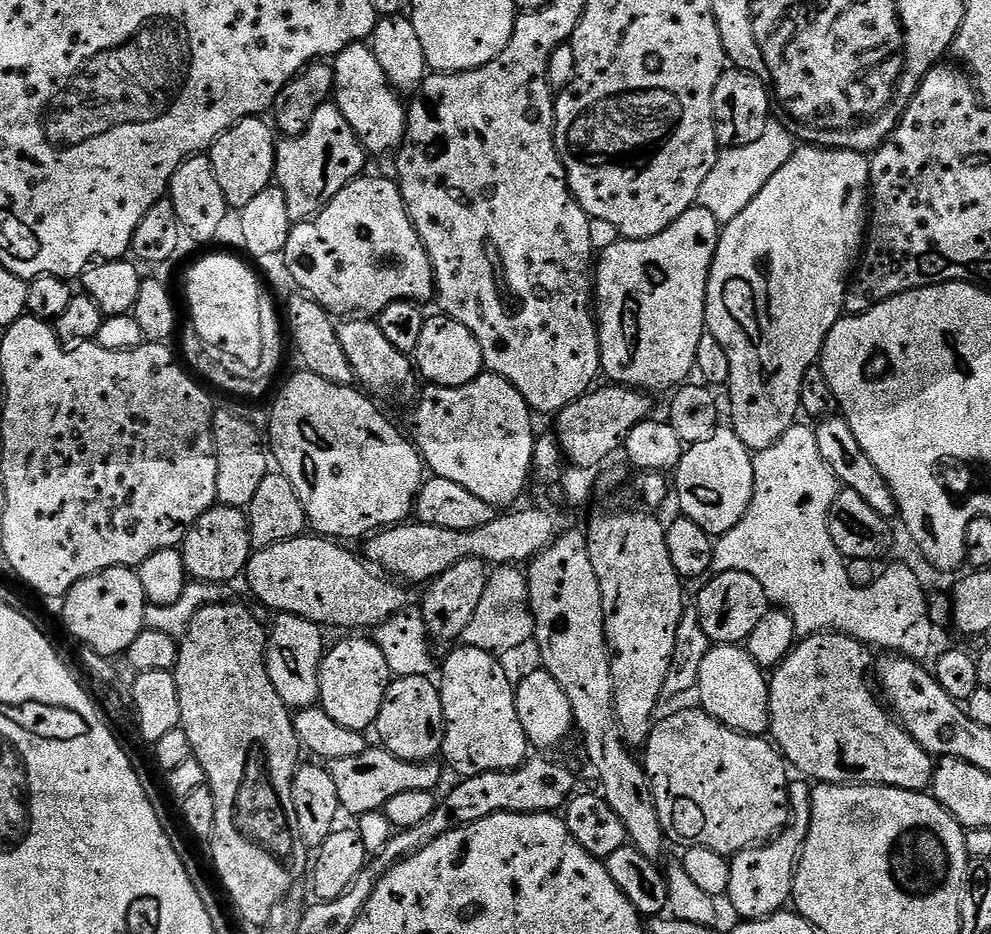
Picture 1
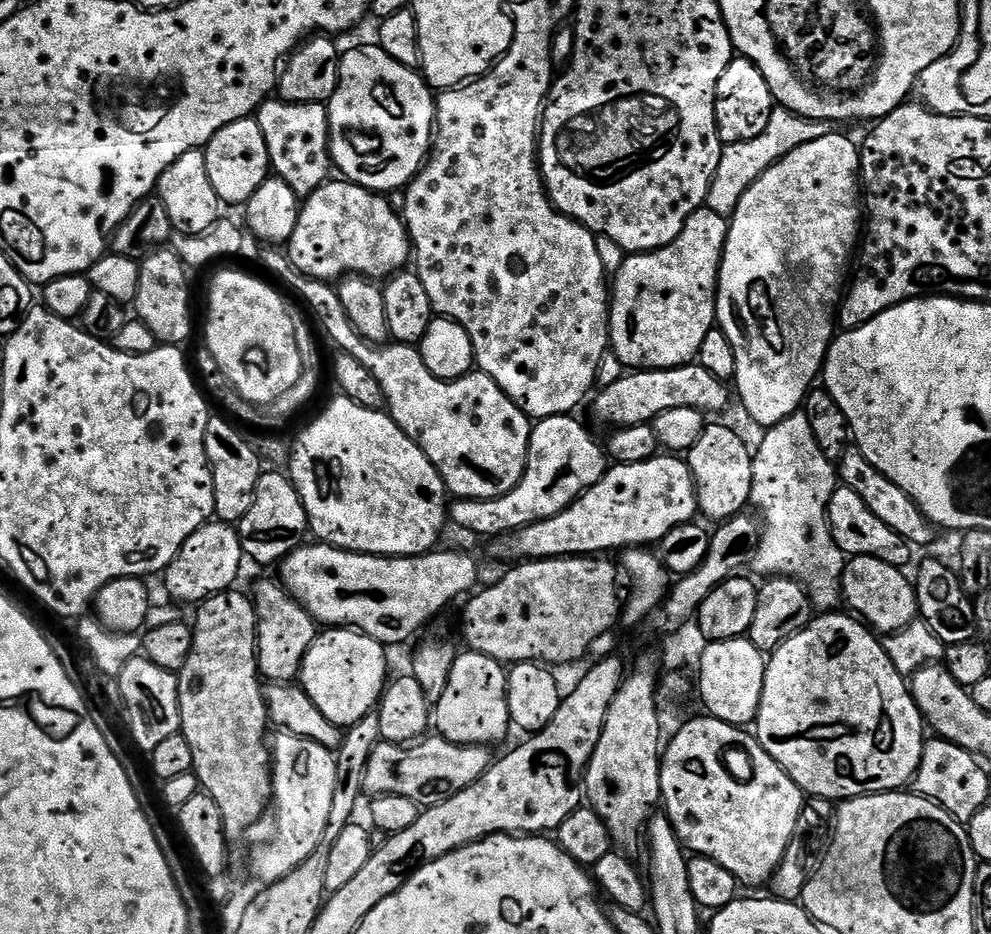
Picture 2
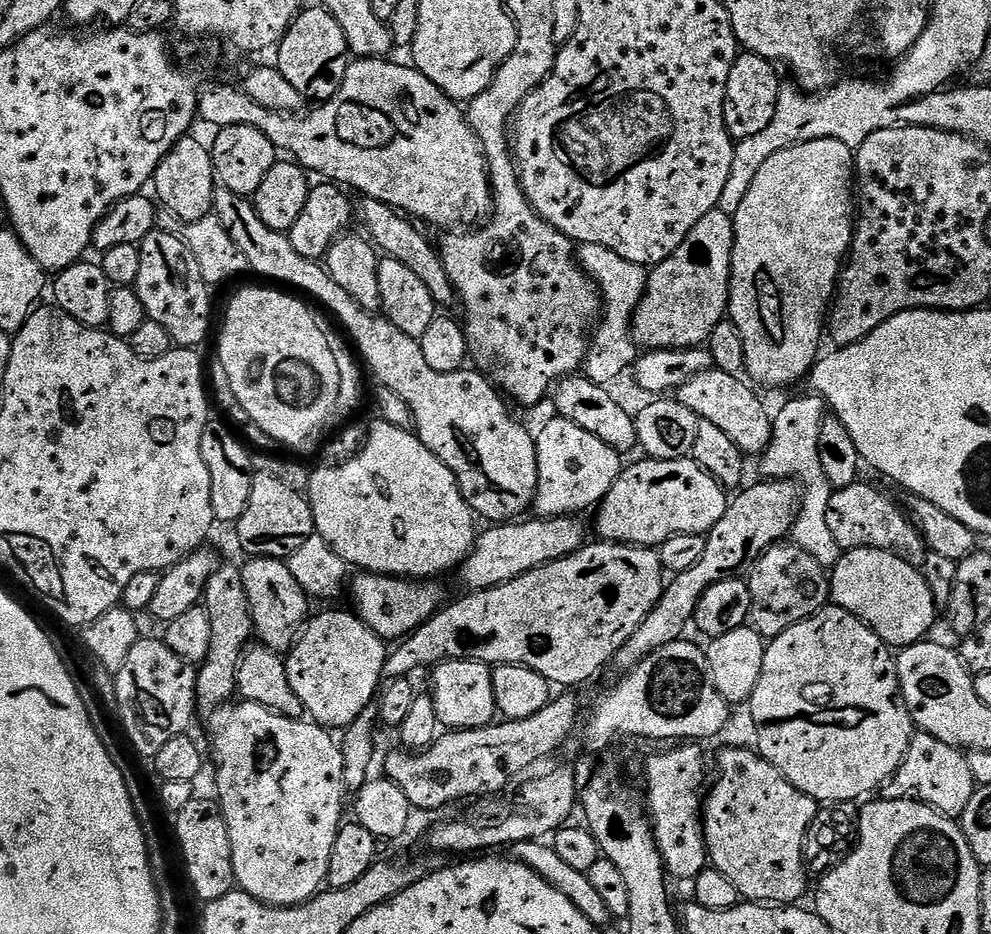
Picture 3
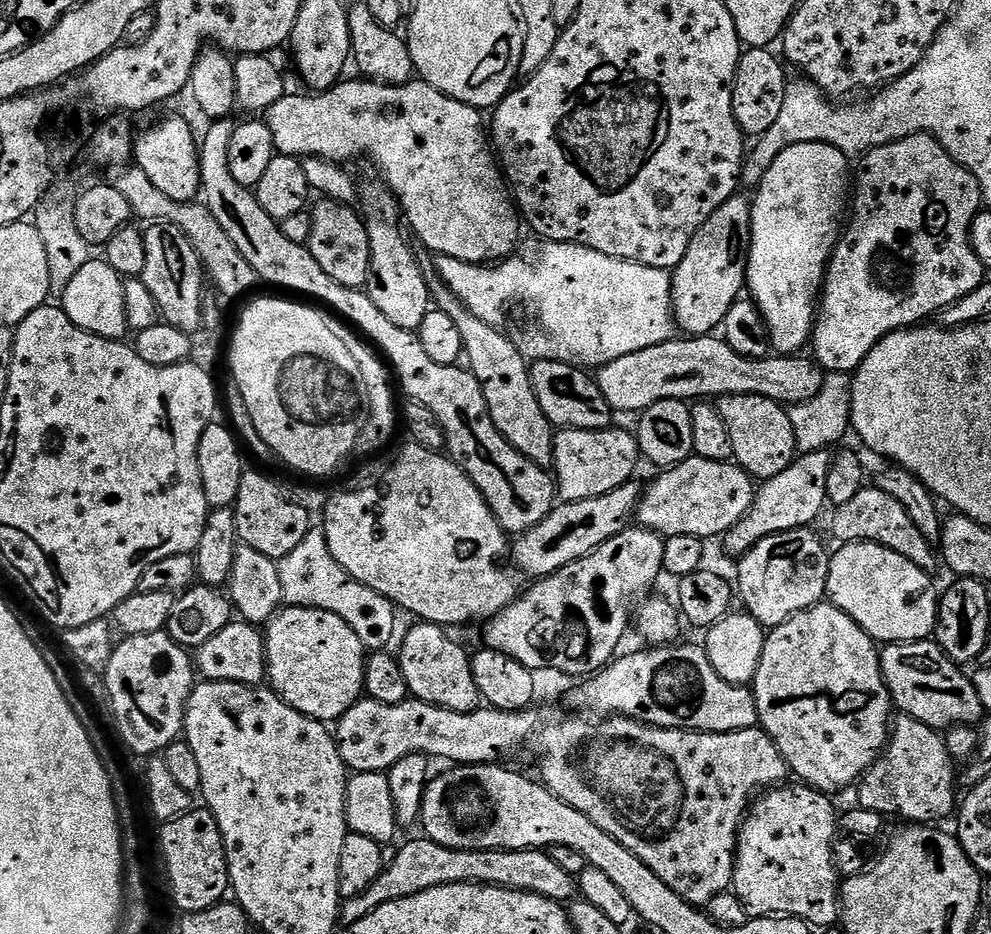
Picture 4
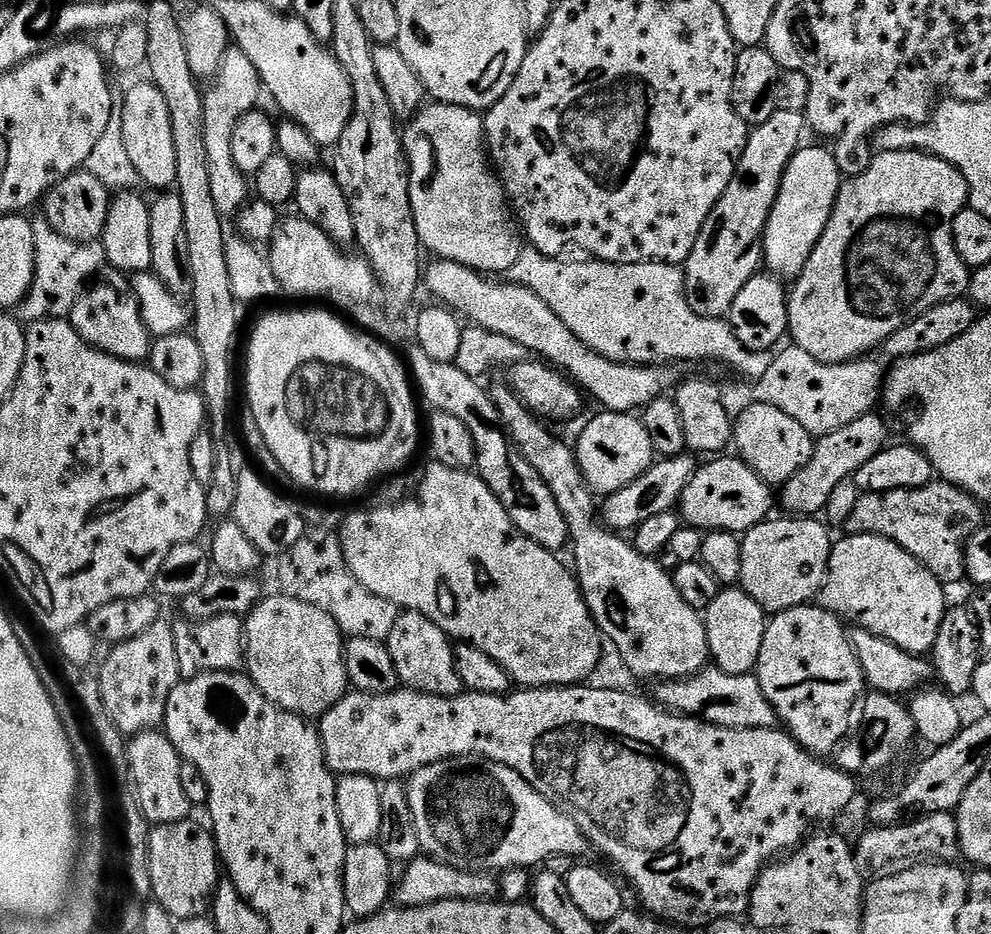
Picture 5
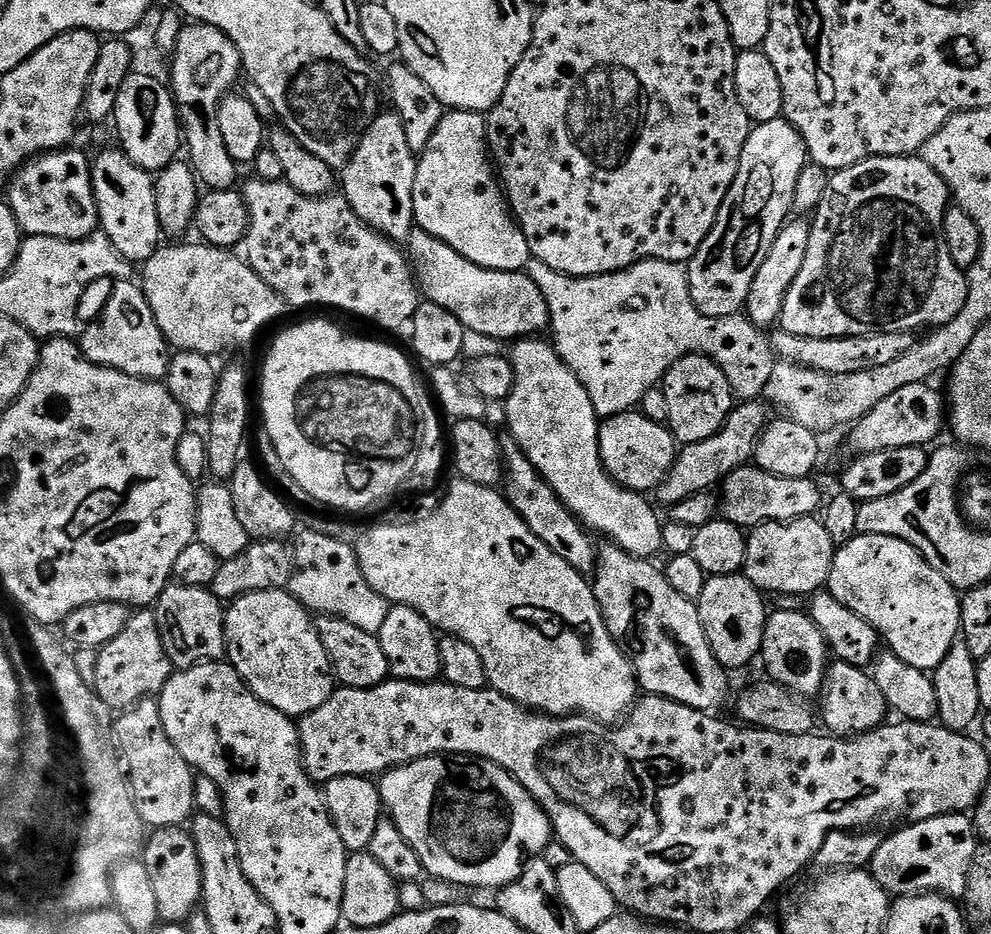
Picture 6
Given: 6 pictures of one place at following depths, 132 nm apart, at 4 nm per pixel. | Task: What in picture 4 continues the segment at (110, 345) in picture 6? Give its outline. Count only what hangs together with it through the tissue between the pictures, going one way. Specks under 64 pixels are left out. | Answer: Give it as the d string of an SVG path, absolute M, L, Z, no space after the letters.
M90 258L70 283L59 293L58 300L65 314L82 330L94 334L98 338L123 341L124 335L129 335L130 329L126 322L126 298L124 294L125 277L108 264L107 259Z

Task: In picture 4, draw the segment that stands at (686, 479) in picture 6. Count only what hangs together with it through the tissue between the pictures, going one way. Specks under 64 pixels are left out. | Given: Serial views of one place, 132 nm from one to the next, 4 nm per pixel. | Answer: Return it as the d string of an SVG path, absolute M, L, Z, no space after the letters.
M636 478L630 479L618 486L618 490L610 490L610 494L602 494L598 498L557 503L552 513L538 522L538 526L515 537L510 548L511 555L516 555L515 567L531 578L552 576L558 570L570 566L570 562L581 560L583 556L598 550L598 546L610 542L610 538L633 523L642 495L642 484L638 481Z

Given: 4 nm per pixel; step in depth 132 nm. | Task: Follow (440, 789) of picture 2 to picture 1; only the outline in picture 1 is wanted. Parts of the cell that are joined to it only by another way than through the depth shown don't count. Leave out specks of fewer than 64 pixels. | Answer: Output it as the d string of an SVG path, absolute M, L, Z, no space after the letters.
M369 746L362 754L354 754L354 758L338 758L327 761L326 767L330 778L334 778L334 790L338 790L338 802L345 813L349 812L352 818L358 818L362 814L370 814L384 809L390 798L398 794L406 794L406 790L426 790L436 792L440 784L439 763L425 762L412 764L409 760L398 758L390 754L383 746Z

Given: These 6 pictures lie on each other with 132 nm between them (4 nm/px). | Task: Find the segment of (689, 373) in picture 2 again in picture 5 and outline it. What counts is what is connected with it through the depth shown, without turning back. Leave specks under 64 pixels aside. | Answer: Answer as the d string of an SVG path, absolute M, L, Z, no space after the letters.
M749 403L749 408L744 408L734 420L734 448L737 448L739 459L743 460L750 470L759 474L765 482L772 486L783 486L802 466L806 466L812 460L816 452L814 437L808 433L802 425L794 422L790 414L785 414L783 410L778 410L778 406L766 406L765 404Z

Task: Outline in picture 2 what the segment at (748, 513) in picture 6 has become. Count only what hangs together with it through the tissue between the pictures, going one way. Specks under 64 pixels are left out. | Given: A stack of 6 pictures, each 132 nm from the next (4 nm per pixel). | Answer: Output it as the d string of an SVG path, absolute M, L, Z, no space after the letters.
M657 454L637 464L613 463L604 477L562 514L518 529L506 542L493 543L492 552L500 560L523 562L608 554L611 548L656 546L670 530L693 523L697 516L696 483L687 463L676 454Z

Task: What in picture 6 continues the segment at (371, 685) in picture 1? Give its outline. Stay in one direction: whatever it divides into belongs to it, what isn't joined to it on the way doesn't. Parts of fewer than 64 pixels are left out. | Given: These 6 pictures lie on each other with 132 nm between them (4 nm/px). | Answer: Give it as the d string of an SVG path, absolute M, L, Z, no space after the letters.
M275 588L265 592L251 592L227 605L224 614L226 630L226 660L232 669L246 682L246 686L262 702L274 706L274 710L299 718L318 710L334 691L332 663L318 638L313 613L293 598L291 592Z

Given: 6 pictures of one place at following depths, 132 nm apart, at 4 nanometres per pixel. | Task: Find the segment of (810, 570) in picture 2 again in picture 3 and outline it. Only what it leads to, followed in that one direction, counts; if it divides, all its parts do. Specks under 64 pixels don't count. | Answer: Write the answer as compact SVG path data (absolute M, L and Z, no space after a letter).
M807 394L788 400L773 417L771 446L759 457L761 477L769 480L791 480L800 485L802 499L800 511L790 533L791 543L796 544L806 554L813 556L825 570L831 569L840 561L842 550L826 526L826 506L830 506L833 488L822 474L822 462L818 462L818 430L827 413L827 405L820 396Z

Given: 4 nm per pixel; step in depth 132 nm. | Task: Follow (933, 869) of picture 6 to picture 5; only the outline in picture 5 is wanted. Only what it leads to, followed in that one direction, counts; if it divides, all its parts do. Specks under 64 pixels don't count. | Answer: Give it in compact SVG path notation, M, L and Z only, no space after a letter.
M930 812L893 828L872 826L867 830L869 832L862 833L860 841L854 844L856 865L865 878L883 873L887 864L896 864L899 860L916 862L923 858L928 862L952 862L957 859L955 856L961 855L956 817L951 812Z

